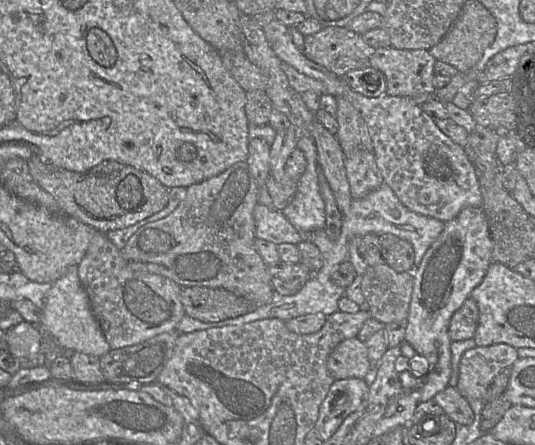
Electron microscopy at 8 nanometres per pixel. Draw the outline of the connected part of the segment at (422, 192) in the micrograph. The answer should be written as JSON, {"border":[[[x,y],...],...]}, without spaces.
{"border":[[[276,18],[263,27],[267,42],[276,56],[298,72],[320,80],[326,87],[326,93],[348,100],[361,114],[370,138],[372,151],[384,182],[392,189],[400,202],[409,210],[429,216],[446,223],[454,219],[464,208],[482,208],[482,194],[476,176],[476,170],[469,161],[463,147],[446,136],[412,97],[390,96],[366,97],[352,90],[349,85],[325,67],[311,61],[292,41],[289,27]]]}

